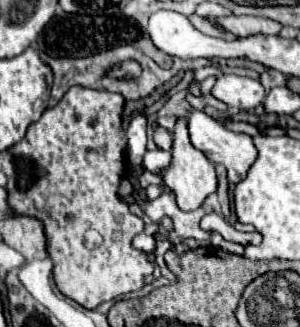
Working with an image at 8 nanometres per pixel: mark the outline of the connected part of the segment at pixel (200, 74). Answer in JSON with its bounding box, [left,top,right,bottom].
[193,65,222,83]

